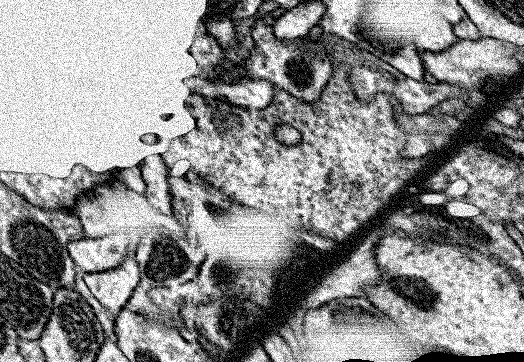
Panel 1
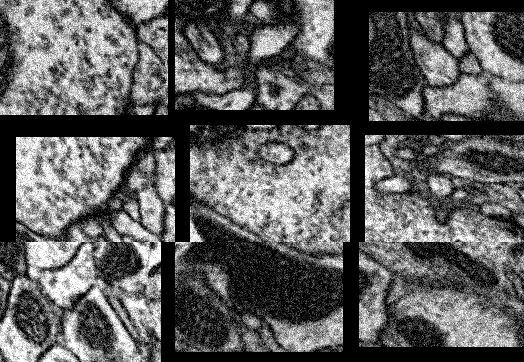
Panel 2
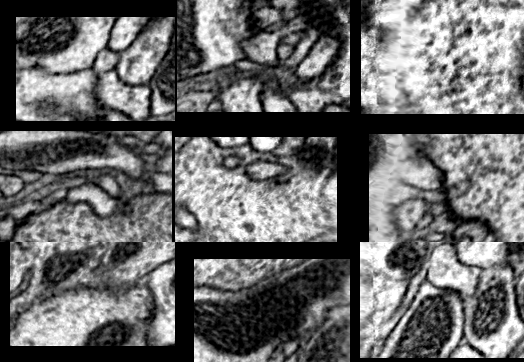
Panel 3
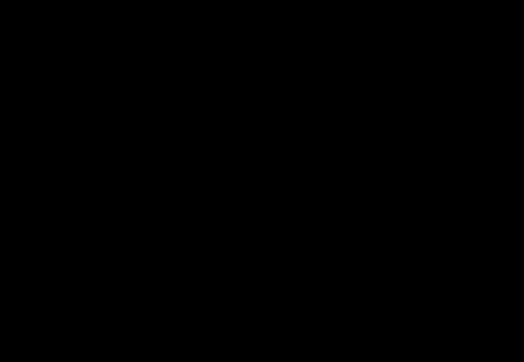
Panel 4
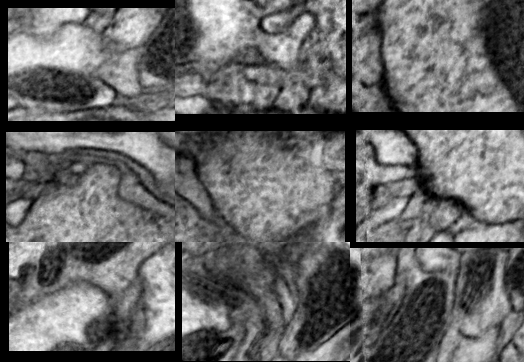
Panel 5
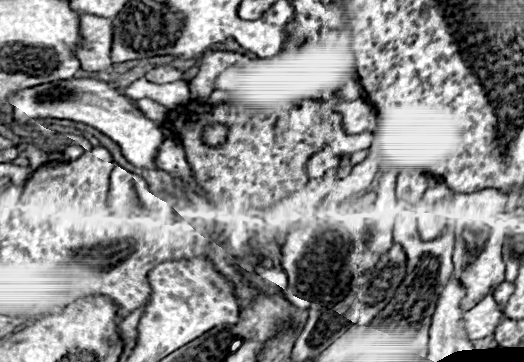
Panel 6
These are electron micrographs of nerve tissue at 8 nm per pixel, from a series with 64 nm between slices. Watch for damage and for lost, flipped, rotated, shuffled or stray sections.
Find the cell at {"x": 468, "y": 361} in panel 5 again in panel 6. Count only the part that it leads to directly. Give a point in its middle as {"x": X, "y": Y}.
{"x": 480, "y": 322}

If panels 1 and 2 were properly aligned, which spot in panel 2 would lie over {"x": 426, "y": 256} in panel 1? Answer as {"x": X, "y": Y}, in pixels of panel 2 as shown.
{"x": 428, "y": 293}

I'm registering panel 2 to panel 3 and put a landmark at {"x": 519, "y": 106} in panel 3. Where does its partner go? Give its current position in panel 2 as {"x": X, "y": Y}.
{"x": 22, "y": 100}

